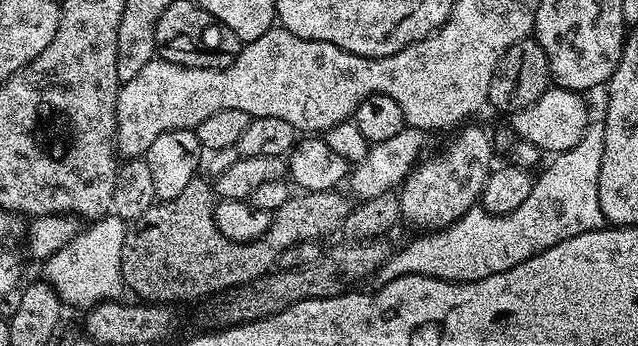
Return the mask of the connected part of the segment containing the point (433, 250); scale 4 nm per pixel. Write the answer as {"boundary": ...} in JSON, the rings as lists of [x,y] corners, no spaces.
{"boundary":[[[597,119],[590,120],[583,131],[583,139],[579,139],[575,147],[556,154],[550,160],[553,162],[536,174],[531,195],[527,195],[515,211],[495,215],[474,207],[446,229],[417,235],[421,237],[409,242],[398,253],[390,252],[385,264],[372,275],[372,284],[380,287],[395,283],[395,279],[403,275],[427,275],[444,281],[487,279],[555,247],[555,243],[606,228],[607,222],[599,207],[599,167],[603,167],[604,134],[604,124]]]}

